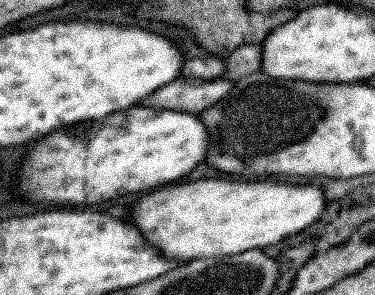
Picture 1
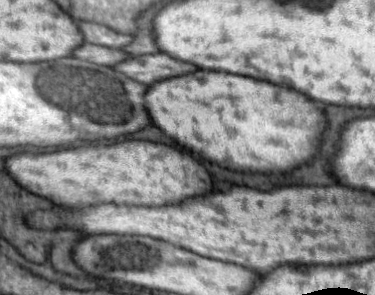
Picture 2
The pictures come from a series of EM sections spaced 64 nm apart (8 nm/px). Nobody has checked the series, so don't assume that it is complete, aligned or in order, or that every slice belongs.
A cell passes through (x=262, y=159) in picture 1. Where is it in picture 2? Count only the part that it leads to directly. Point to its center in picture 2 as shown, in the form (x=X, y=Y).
(x=11, y=105)

